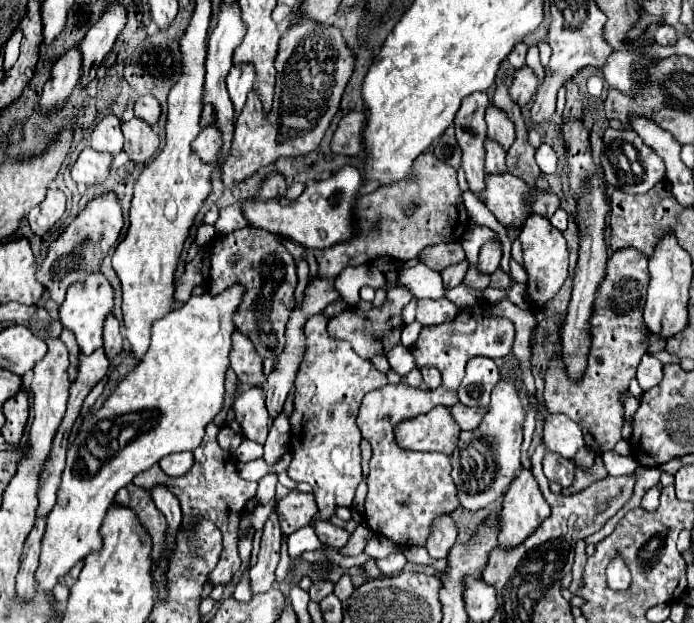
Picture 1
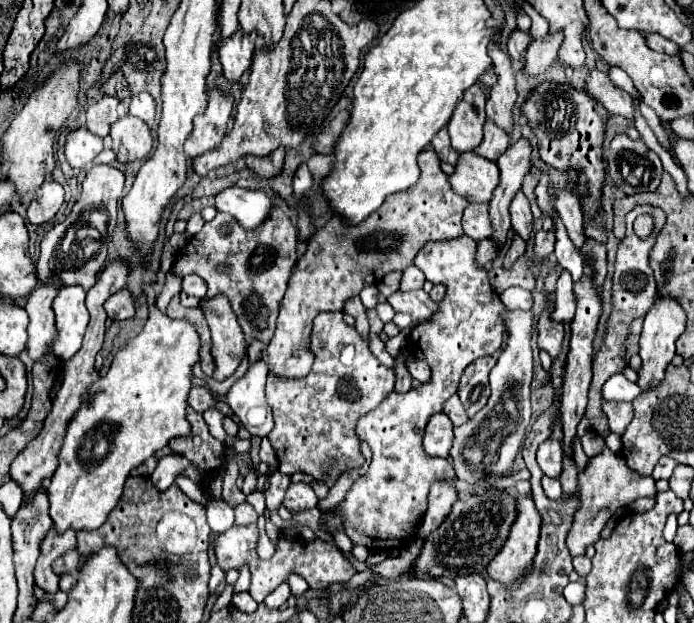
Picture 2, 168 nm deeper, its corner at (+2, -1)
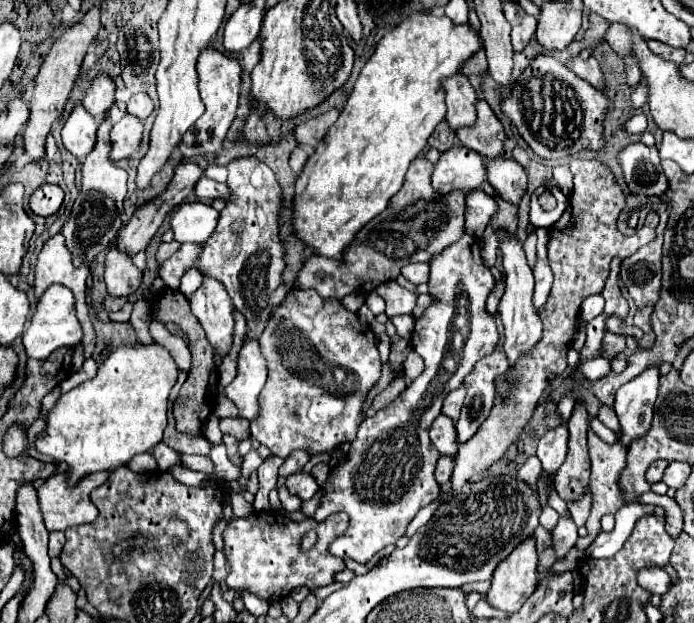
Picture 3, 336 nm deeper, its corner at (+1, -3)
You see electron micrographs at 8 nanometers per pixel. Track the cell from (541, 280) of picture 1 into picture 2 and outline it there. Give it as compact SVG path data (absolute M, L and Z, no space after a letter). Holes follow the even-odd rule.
M518 191L510 203L510 219L512 229L526 241L530 237L530 227L534 225L534 219L530 211L530 201L522 191Z

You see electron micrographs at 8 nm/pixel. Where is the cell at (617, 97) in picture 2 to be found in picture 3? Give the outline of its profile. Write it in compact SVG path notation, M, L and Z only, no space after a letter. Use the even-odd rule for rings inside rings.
M575 57L575 59L571 59L571 61L569 61L569 69L573 69L573 73L575 73L575 75L579 75L583 81L591 83L597 91L601 91L601 93L605 93L605 91L607 91L605 75L603 75L603 71L601 71L601 67L599 67L597 59L589 57L589 59L585 59L585 61L583 61L583 59Z

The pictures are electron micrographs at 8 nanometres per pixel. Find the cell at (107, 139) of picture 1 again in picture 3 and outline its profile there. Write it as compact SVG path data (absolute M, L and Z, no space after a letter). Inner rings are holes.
M101 73L99 77L93 79L91 87L87 89L87 93L83 97L83 107L97 121L103 121L113 103L115 103L115 83L109 79L109 75Z

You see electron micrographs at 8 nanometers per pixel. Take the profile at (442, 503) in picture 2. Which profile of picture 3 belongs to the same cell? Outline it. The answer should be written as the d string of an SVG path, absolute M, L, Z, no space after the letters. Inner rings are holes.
M439 457L437 461L437 469L435 469L435 479L437 483L443 487L449 483L451 475L453 475L453 467L455 467L455 459L453 457Z

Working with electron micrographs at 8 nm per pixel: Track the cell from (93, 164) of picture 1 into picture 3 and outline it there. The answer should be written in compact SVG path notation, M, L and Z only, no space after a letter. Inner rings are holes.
M77 105L61 131L65 149L79 161L83 161L97 143L97 127L99 123L89 117L89 113L85 113L83 105Z

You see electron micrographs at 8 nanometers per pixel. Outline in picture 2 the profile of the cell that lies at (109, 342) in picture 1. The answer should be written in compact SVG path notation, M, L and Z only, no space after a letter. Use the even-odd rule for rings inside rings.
M126 287L116 291L116 295L110 295L104 303L104 309L112 321L122 321L134 317L134 295Z

